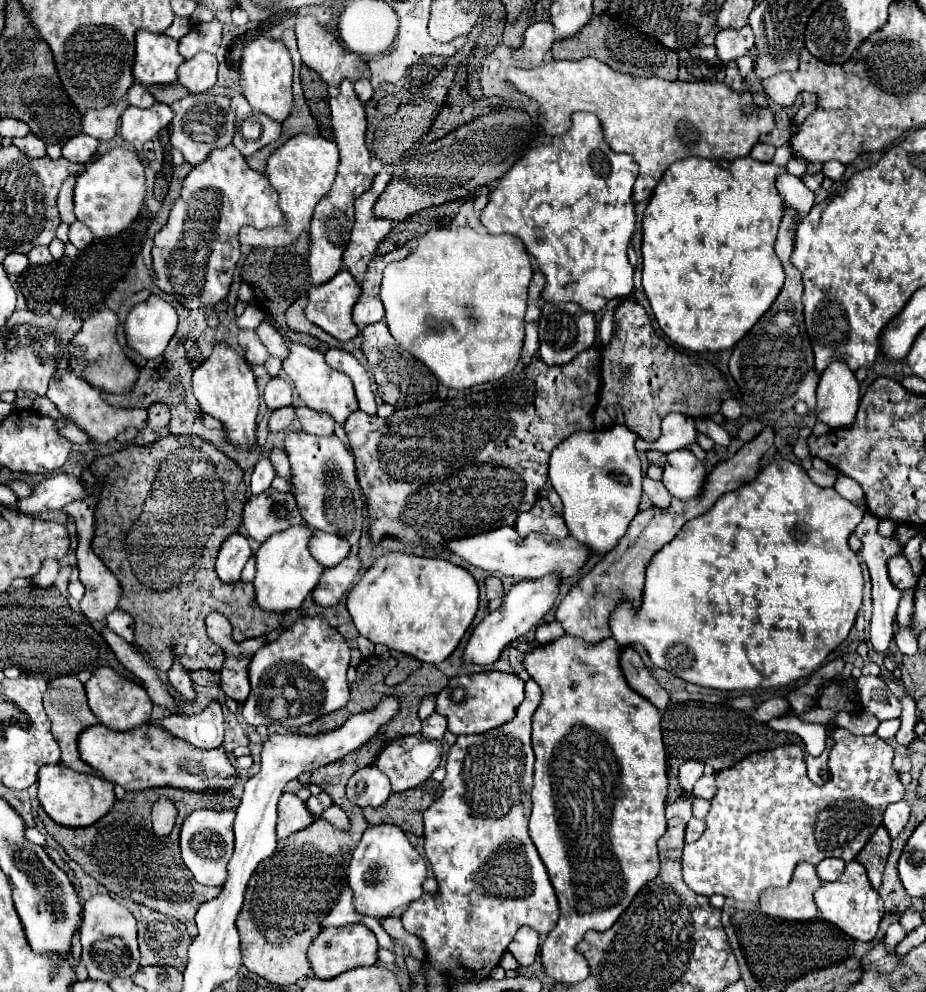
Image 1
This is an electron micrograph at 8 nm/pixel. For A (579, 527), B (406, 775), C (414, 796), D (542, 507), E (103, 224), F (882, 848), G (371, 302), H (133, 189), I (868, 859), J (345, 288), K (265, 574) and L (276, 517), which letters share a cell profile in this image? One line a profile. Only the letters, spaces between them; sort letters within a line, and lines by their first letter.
A
B
C
D
E H
F I
G
J
K
L

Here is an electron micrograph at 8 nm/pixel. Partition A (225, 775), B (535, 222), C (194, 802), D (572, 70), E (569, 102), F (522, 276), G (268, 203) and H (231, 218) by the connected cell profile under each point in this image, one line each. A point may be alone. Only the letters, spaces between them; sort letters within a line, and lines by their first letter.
A
B
C
D E
F
G H

